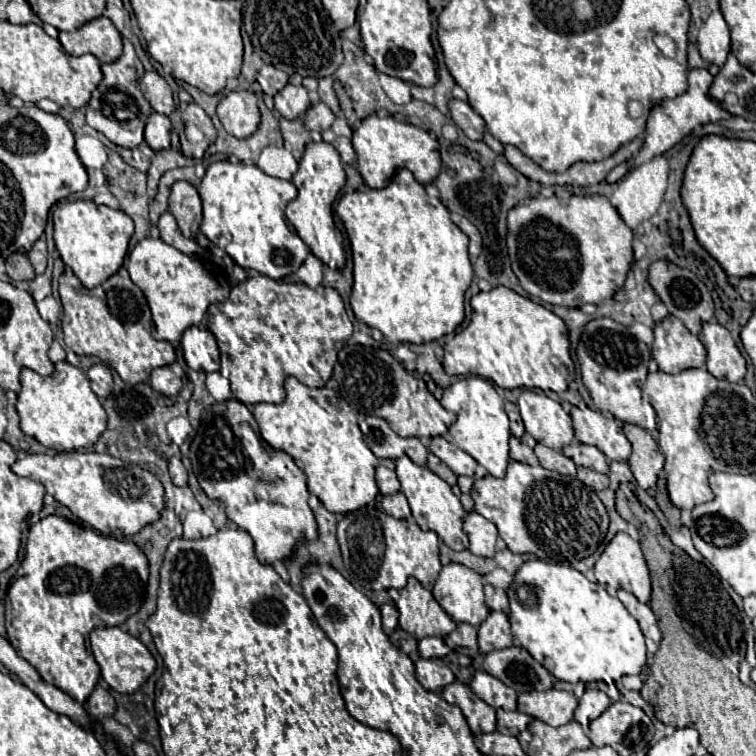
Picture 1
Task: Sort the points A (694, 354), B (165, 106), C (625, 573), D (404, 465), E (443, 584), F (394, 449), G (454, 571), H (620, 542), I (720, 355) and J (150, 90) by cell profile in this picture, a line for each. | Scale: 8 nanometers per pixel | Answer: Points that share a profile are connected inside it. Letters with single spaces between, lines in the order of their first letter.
A
B J
C H
D
E G
F
I

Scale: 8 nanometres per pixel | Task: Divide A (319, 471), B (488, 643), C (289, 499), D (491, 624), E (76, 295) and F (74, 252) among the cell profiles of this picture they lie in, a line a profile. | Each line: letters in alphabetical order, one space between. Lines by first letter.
A
B D
C
E
F

